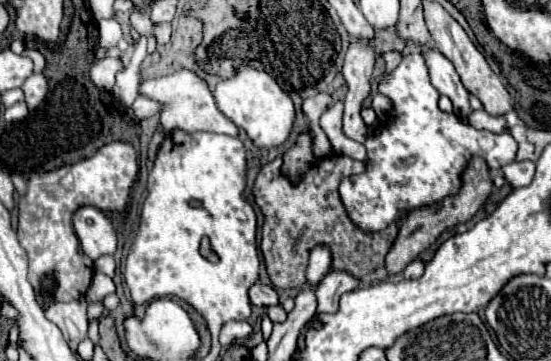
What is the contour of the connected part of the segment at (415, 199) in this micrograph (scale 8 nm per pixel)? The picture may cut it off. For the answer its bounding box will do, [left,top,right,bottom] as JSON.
[339,52,517,230]

